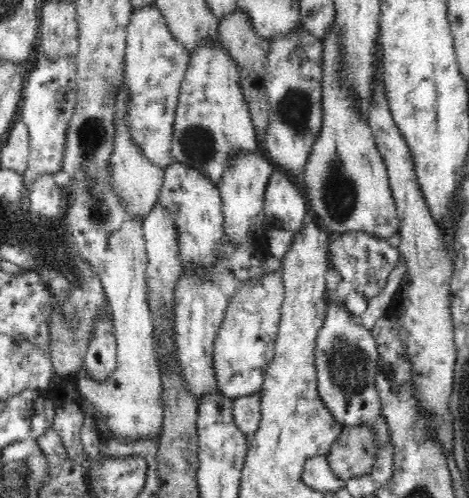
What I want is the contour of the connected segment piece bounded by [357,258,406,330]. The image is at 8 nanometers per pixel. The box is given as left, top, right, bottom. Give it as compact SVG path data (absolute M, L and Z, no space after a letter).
M401 258L397 262L396 268L390 273L382 292L369 300L369 305L364 314L357 318L367 330L372 330L376 322L380 319L386 319L391 314L393 300L399 291L404 274L406 274L406 261Z

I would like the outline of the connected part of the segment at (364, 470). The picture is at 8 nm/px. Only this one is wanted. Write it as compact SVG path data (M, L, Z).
M345 425L332 444L327 459L333 473L344 482L370 474L378 458L378 437L370 425Z

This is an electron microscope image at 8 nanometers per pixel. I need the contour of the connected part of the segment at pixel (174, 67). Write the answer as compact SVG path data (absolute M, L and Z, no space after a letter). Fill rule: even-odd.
M156 3L147 4L145 7L132 11L126 33L126 68L125 84L129 91L129 98L126 100L127 128L136 146L142 149L142 155L154 165L164 169L172 162L173 156L170 150L172 132L177 112L177 104L180 95L181 84L184 81L188 70L190 58L187 49L174 39L174 35L164 20L164 15L156 7Z

